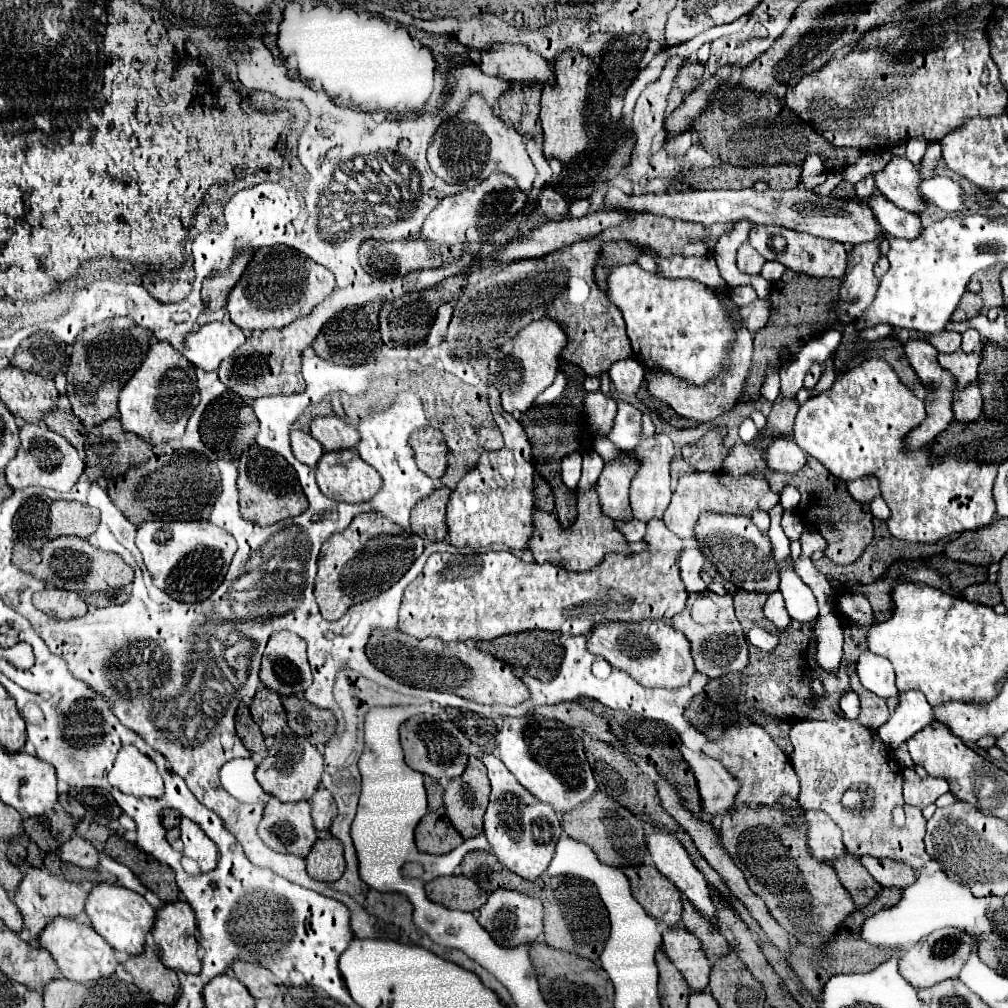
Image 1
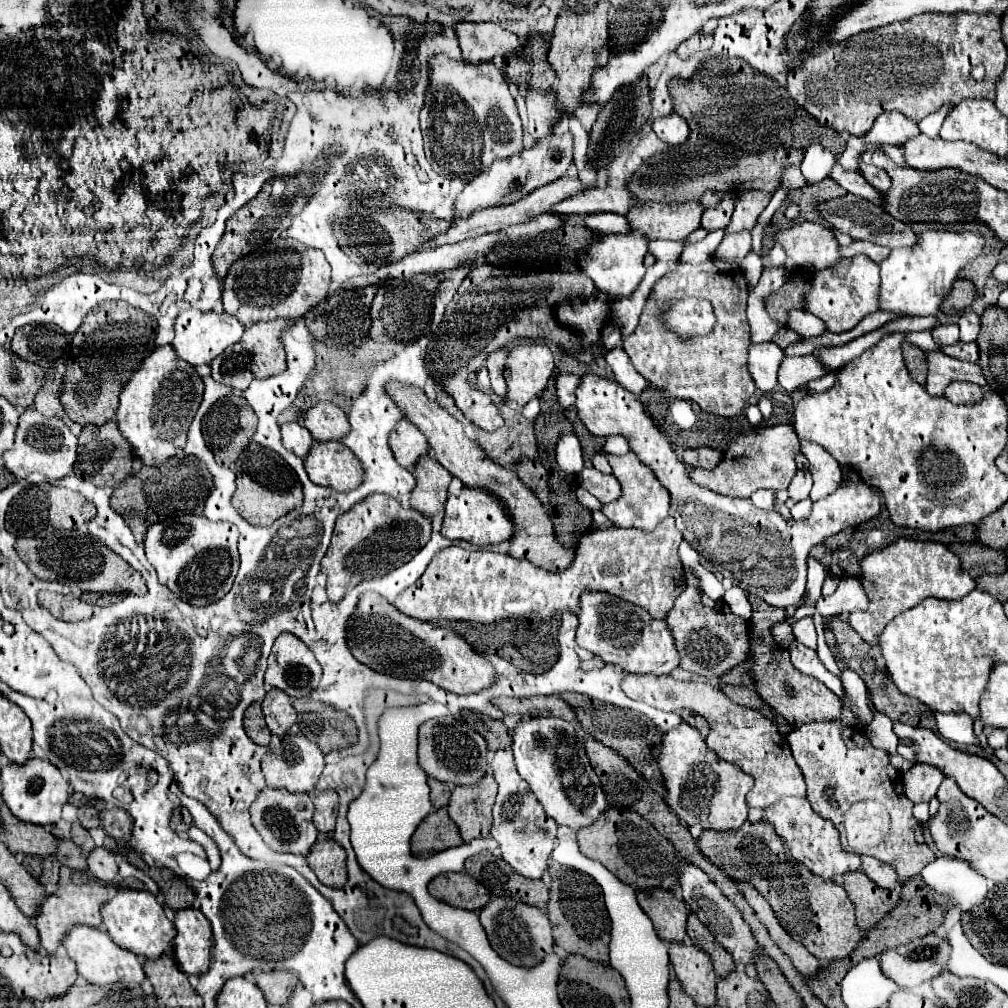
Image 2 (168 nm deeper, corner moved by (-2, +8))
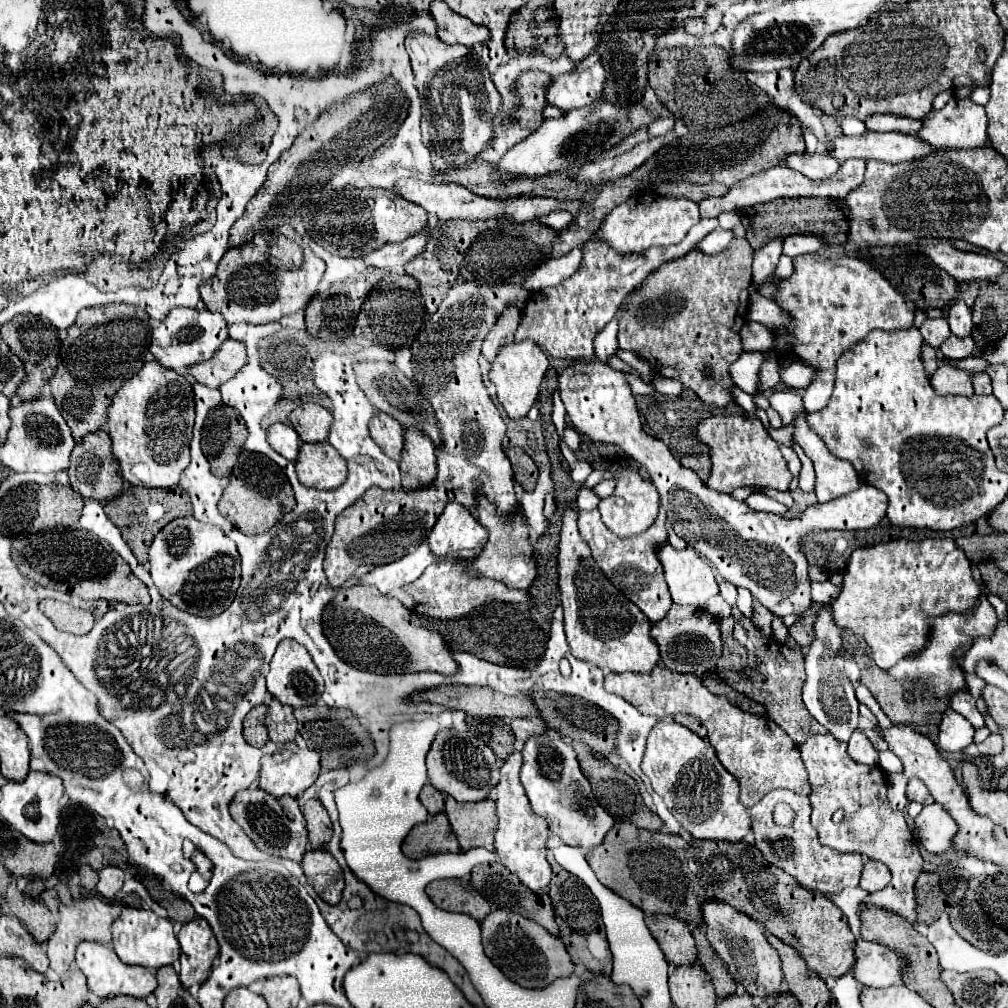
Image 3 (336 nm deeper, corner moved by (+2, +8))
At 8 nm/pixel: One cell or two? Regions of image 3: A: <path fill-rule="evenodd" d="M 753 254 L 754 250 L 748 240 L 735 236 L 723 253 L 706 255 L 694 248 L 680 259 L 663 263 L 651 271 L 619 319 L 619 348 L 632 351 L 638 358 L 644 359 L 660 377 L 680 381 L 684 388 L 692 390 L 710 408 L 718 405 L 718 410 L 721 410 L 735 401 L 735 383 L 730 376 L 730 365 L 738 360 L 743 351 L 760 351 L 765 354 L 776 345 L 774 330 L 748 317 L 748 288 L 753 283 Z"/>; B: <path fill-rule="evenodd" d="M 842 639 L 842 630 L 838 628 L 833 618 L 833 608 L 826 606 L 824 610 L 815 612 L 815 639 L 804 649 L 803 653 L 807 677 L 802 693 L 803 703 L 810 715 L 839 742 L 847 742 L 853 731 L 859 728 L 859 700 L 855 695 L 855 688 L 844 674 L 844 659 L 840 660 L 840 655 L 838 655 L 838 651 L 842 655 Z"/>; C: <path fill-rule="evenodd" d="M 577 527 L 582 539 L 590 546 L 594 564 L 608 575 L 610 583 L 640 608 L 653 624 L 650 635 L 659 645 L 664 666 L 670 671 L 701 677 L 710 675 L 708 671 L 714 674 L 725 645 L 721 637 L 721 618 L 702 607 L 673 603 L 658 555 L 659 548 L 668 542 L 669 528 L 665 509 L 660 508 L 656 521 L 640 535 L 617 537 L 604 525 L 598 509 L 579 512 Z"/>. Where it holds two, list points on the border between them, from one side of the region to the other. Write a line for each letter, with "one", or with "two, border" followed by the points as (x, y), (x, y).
A: two, border (748, 319), (740, 330), (743, 350)
B: one
C: two, border (673, 603), (667, 610), (667, 613), (653, 624)

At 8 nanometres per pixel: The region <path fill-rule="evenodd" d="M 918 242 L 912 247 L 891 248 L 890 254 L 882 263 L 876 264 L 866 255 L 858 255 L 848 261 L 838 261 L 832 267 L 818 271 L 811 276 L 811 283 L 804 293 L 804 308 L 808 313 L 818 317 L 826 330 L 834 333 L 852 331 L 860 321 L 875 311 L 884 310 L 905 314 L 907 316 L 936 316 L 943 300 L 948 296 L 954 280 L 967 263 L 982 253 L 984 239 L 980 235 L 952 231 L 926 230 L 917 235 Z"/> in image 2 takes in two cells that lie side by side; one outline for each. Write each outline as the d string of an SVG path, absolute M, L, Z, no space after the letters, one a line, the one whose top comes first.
M926 230L917 235L918 242L912 247L891 248L890 254L879 264L881 275L880 310L897 312L907 316L936 316L943 300L948 296L954 280L959 278L959 272L967 263L976 259L982 253L984 239L980 235L952 231Z
M866 255L838 261L832 267L821 271L815 270L804 293L803 309L822 320L828 331L852 331L864 317L880 310L880 272L879 264Z

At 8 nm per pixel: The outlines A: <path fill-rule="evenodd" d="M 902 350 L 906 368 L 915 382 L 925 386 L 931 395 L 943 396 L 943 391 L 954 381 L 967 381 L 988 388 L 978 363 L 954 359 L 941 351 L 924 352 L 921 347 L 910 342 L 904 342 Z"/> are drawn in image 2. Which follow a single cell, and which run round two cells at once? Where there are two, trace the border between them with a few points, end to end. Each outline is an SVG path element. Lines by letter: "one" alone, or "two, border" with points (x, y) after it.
A: two, border (927, 352), (928, 366), (925, 385)

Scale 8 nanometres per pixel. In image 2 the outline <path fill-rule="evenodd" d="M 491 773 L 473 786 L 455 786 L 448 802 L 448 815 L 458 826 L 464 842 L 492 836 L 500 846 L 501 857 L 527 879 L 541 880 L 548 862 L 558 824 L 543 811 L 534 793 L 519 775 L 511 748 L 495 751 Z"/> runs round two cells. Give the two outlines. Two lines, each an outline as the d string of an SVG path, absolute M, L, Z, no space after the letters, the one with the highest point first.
M511 748L495 751L490 763L491 773L498 783L498 792L493 808L491 836L500 846L501 857L517 872L527 879L541 880L548 862L558 824L543 811L542 805L535 799L534 793L519 775Z
M492 773L473 786L455 786L448 802L448 815L458 826L464 842L491 836L498 783Z

